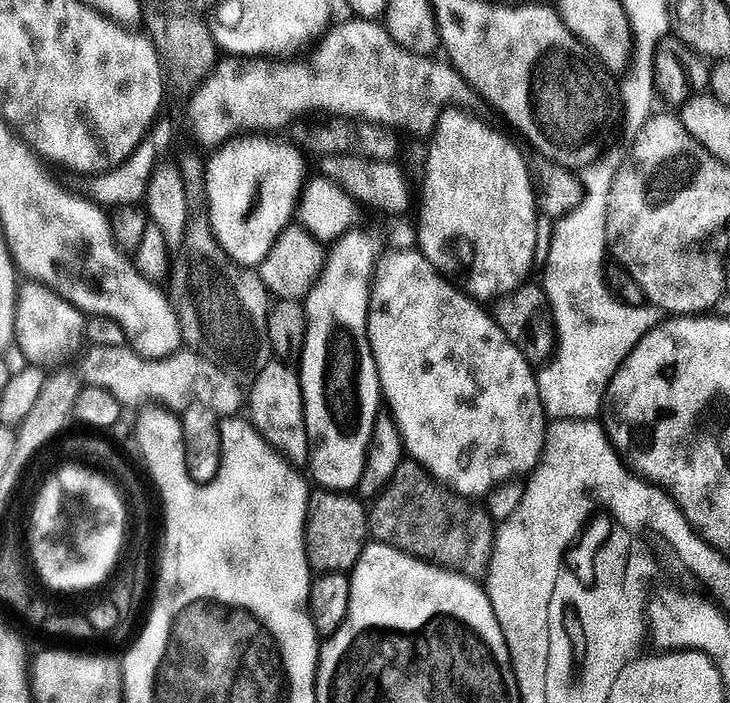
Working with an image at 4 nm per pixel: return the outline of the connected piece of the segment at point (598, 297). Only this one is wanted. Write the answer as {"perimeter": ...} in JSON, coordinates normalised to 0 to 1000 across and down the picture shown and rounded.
{"perimeter":[[[816,245],[816,256],[811,256],[811,262],[805,262],[803,267],[811,267],[811,279],[799,277],[804,284],[805,290],[797,290],[790,293],[795,297],[795,302],[790,302],[789,297],[785,299],[789,307],[785,307],[784,303],[779,303],[778,307],[771,312],[763,312],[759,321],[762,326],[756,330],[756,349],[751,353],[751,377],[745,381],[745,401],[742,400],[744,417],[748,422],[749,437],[753,440],[756,437],[756,450],[762,454],[762,461],[759,459],[759,474],[760,482],[764,488],[760,491],[759,505],[755,508],[752,523],[738,525],[737,529],[737,542],[740,550],[740,562],[737,565],[740,573],[744,576],[744,583],[752,593],[760,595],[762,597],[788,597],[790,596],[792,589],[816,589],[822,579],[829,579],[830,565],[836,558],[836,548],[838,539],[844,536],[844,528],[855,519],[856,512],[873,495],[877,489],[877,482],[884,478],[885,472],[882,467],[888,467],[888,461],[893,461],[897,467],[903,464],[903,458],[899,455],[899,447],[903,444],[904,438],[895,435],[867,435],[859,430],[851,430],[845,422],[837,421],[833,417],[833,410],[827,405],[827,361],[830,367],[830,360],[836,353],[836,343],[833,344],[833,333],[829,326],[833,321],[833,307],[836,310],[836,280],[838,279],[838,272],[833,267],[833,250],[827,250],[827,245]]]}

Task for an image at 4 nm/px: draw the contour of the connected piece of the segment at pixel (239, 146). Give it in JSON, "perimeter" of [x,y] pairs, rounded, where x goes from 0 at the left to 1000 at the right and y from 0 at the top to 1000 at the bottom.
{"perimeter":[[[329,191],[301,206],[289,218],[290,229],[282,233],[282,290],[284,312],[297,346],[314,371],[336,376],[349,383],[370,361],[375,344],[388,333],[390,324],[401,317],[408,302],[411,275],[416,272],[418,218],[404,203],[388,205],[371,199],[367,191]]]}

